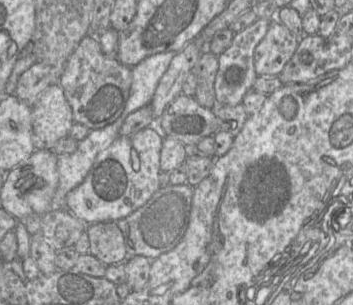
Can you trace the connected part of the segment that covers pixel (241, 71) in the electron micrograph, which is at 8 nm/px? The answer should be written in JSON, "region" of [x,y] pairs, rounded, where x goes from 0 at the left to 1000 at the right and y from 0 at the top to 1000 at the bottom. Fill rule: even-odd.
{"region":[[[731,62],[691,98],[669,108],[652,151],[618,184],[620,223],[609,259],[609,318],[615,344],[666,348],[714,298],[731,246],[720,220],[720,164],[751,121],[768,66]]]}

